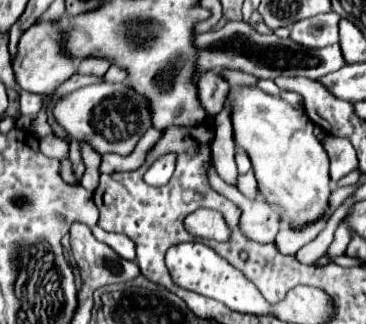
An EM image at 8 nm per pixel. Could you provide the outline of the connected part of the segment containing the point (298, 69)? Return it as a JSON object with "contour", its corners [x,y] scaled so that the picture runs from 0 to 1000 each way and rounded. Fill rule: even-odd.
{"contour":[[[664,62],[620,68],[598,93],[533,105],[527,142],[538,148],[544,216],[637,210],[637,216],[664,216],[697,241],[735,241],[735,247],[751,247],[762,235],[828,235],[828,241],[866,247],[943,204],[943,179],[932,173],[926,136],[855,154],[790,117],[757,117],[751,105],[708,105],[680,68],[664,68]]]}

